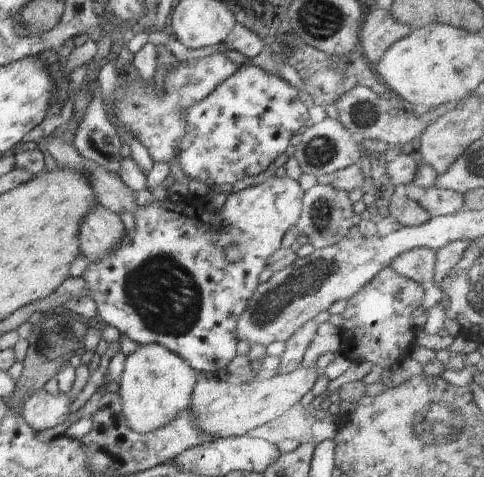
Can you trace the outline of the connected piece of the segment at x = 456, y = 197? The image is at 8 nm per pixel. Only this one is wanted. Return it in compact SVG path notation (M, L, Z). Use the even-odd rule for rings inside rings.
M413 183L401 191L414 202L418 202L432 217L446 217L464 212L464 195L450 190L436 188L421 188Z

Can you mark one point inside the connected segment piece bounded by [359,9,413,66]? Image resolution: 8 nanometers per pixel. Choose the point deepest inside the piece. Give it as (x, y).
(379, 31)

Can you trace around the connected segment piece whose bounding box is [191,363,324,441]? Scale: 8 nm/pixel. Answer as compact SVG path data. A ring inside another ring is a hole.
M319 363L314 368L299 367L288 374L276 375L272 379L268 378L268 380L256 380L252 384L235 384L232 381L216 376L214 378L199 378L200 372L198 371L196 385L191 397L192 416L196 418L196 422L202 428L202 432L212 436L212 441L220 438L246 435L250 430L276 420L296 403L309 399L310 393L315 386L315 380L322 374L323 365Z

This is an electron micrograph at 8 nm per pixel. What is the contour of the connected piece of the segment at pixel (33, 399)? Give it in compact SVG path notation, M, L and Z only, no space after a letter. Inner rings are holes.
M44 388L36 390L22 402L21 416L34 432L42 432L66 422L71 402L68 393L55 395Z

